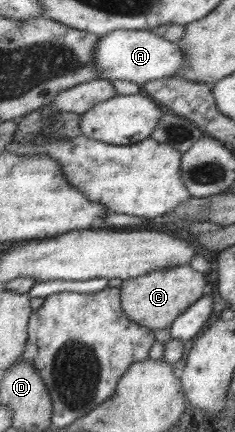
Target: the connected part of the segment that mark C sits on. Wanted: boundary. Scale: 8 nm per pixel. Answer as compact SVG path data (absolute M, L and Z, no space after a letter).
M190 264L171 265L149 271L146 275L125 279L120 287L122 310L136 323L154 331L164 329L204 296L204 287L209 279L209 275L190 268Z

